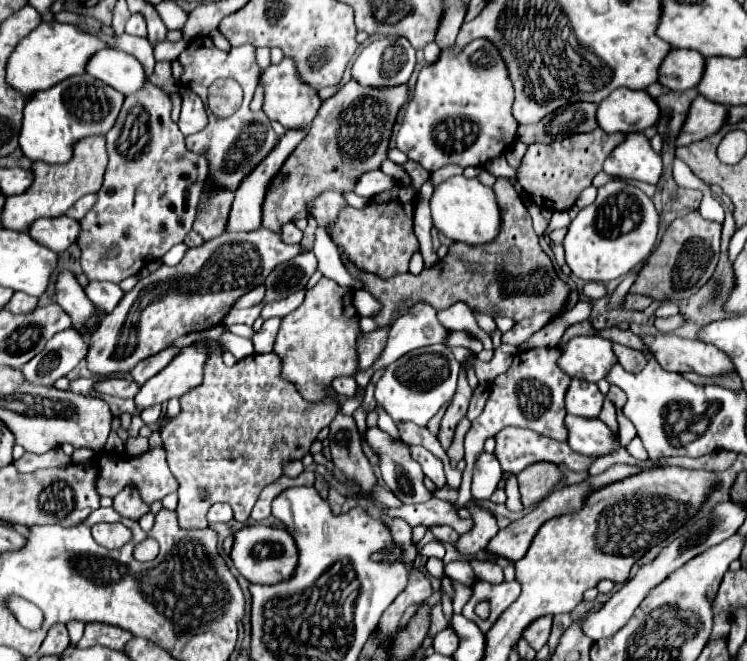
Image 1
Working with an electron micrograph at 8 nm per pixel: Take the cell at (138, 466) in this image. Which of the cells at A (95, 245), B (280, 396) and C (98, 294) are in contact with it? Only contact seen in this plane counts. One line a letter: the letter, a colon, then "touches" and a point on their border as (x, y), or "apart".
A: apart
B: touches (170, 469)
C: apart

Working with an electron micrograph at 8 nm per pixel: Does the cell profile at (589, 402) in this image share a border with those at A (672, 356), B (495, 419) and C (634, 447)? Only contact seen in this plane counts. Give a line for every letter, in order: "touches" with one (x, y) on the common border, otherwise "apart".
A: apart
B: touches (565, 396)
C: apart

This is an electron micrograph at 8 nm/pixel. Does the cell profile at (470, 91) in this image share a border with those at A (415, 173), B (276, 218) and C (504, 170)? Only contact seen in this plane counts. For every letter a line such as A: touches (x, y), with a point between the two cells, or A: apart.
A: touches (420, 164)
B: touches (407, 102)
C: touches (493, 158)

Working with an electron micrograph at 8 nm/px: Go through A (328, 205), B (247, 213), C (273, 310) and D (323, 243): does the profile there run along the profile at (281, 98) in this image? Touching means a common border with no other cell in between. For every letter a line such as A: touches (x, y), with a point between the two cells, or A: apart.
A: apart
B: touches (296, 129)
C: apart
D: apart

